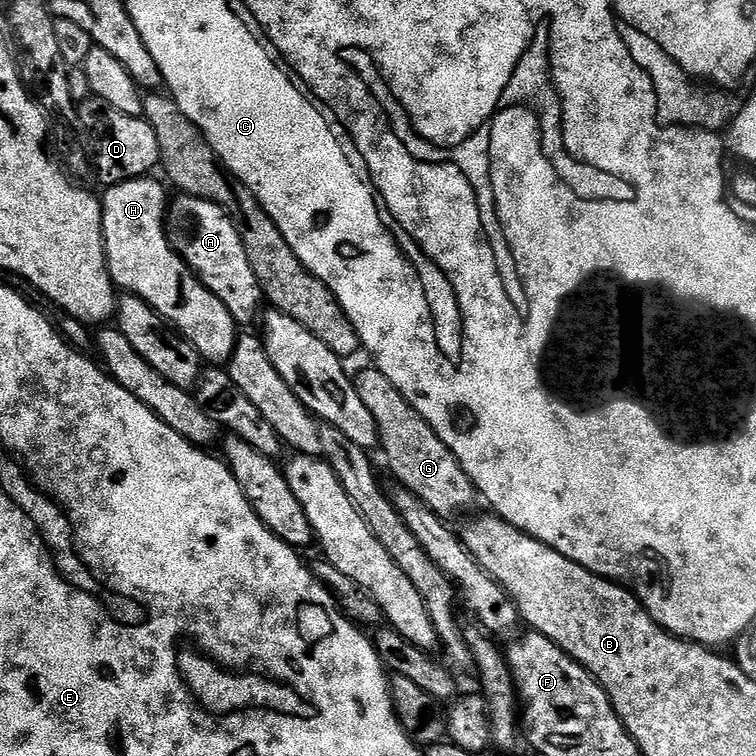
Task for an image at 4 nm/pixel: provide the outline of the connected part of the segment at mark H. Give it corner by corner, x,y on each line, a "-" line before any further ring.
156,178
113,184
105,191
108,193
102,196
104,254
108,257
108,275
121,293
145,300
163,320
174,326
179,335
196,347
201,361
212,366
227,365
238,339
236,319
221,300
210,294
192,267
172,249
166,231
169,189
152,179

